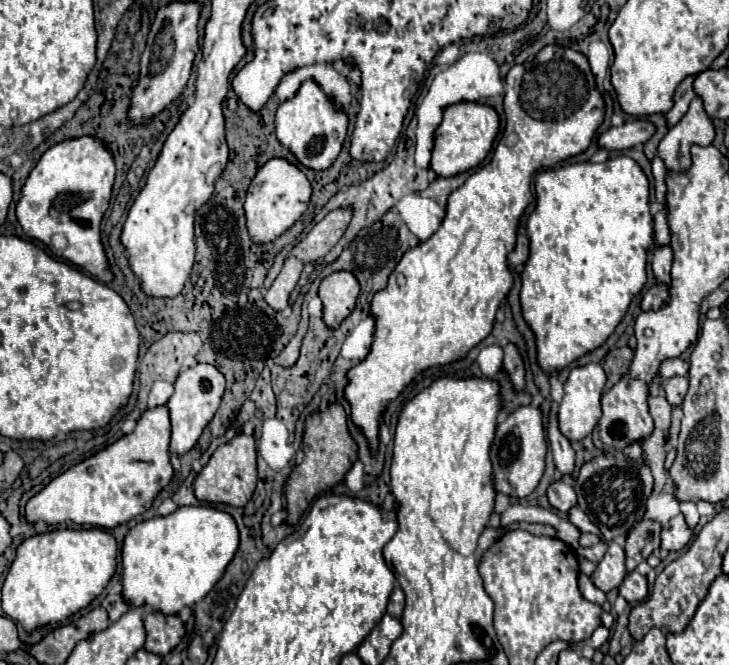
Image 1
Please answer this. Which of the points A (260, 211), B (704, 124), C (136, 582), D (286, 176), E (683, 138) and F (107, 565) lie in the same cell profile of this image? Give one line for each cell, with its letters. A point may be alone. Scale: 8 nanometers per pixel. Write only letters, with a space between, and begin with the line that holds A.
A D
B E
C
F

